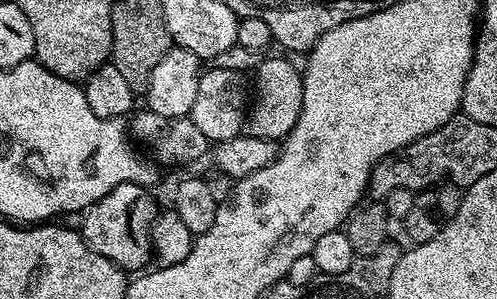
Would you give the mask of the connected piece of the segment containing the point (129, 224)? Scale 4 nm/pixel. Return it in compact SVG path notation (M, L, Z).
M121 183L85 211L85 220L79 232L96 255L107 257L126 273L148 268L153 255L153 223L157 220L159 207L153 204L152 197L145 190L140 183Z

